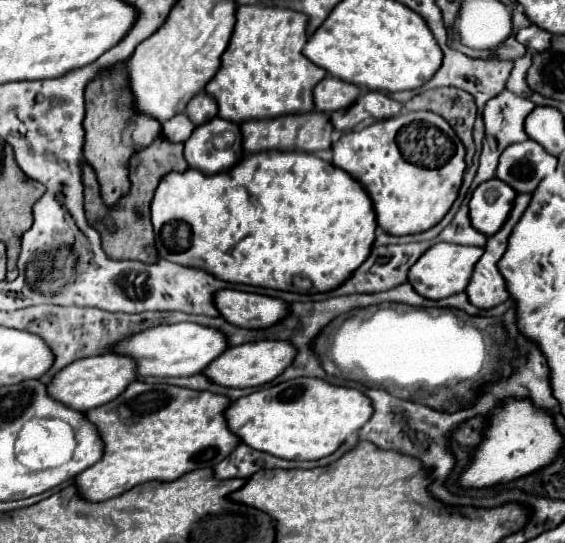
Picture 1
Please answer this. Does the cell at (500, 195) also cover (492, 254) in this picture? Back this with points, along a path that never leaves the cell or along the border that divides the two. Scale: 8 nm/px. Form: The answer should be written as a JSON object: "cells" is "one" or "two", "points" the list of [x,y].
{"cells":"two","points":[[488,238],[503,226],[503,223],[505,223],[509,216],[509,211],[512,209],[513,201],[518,194]]}

